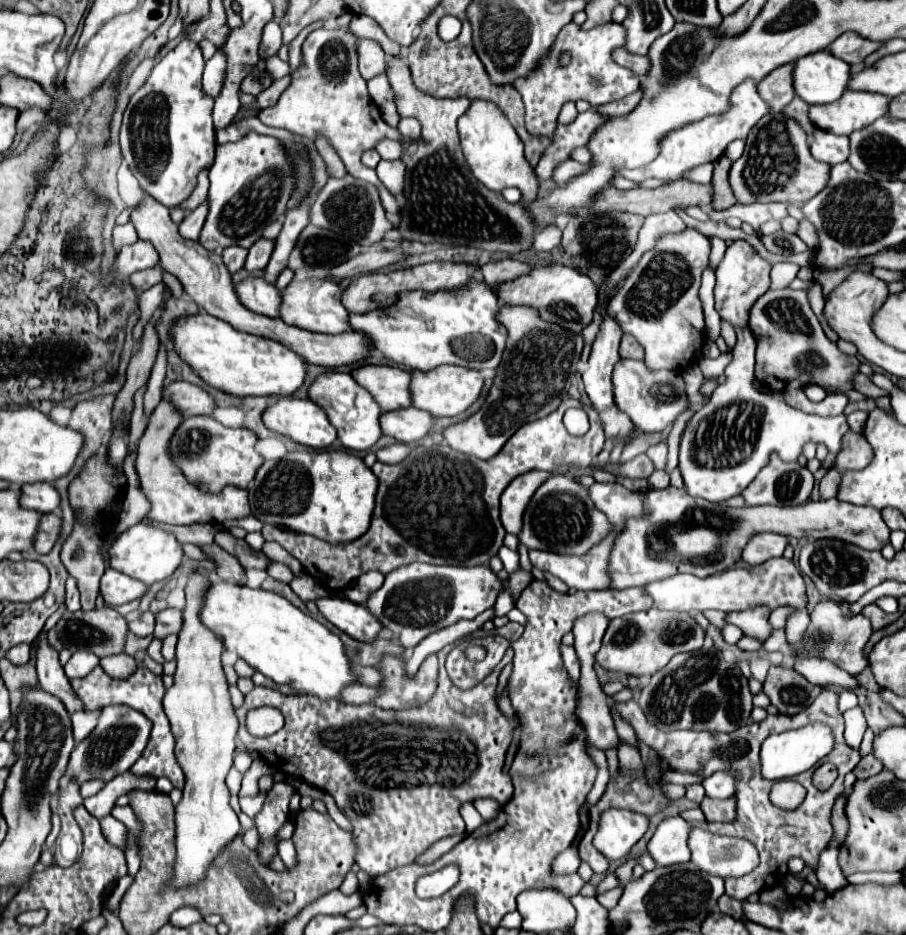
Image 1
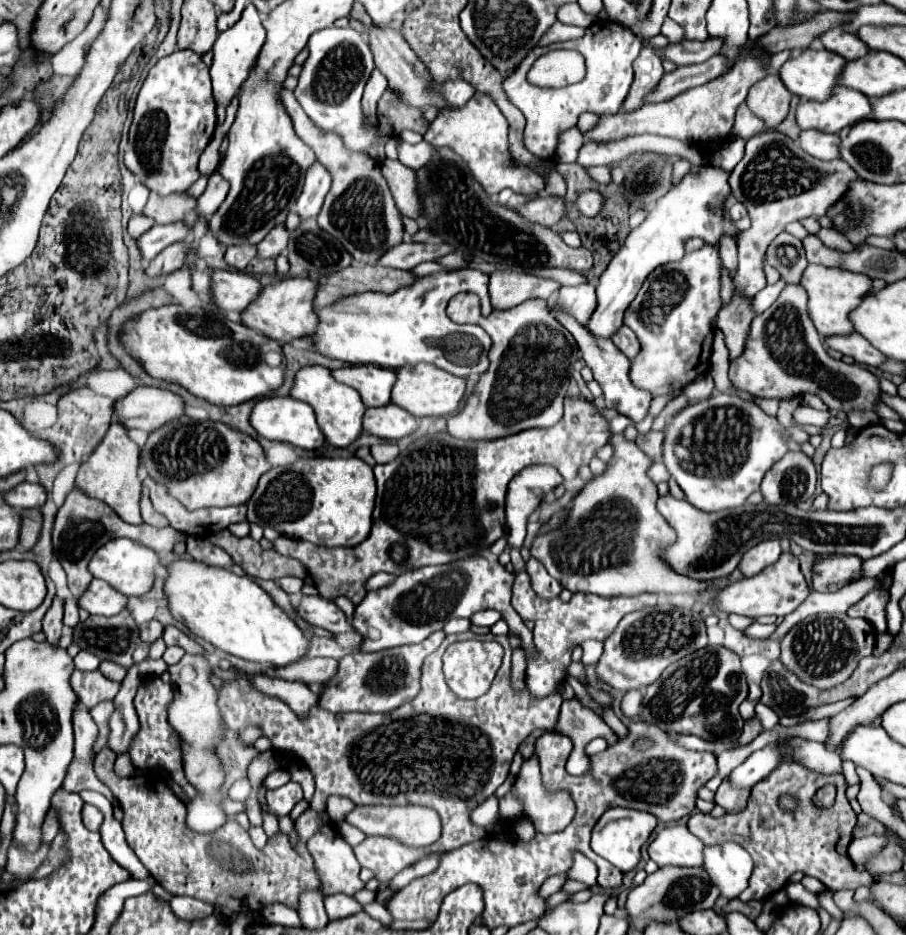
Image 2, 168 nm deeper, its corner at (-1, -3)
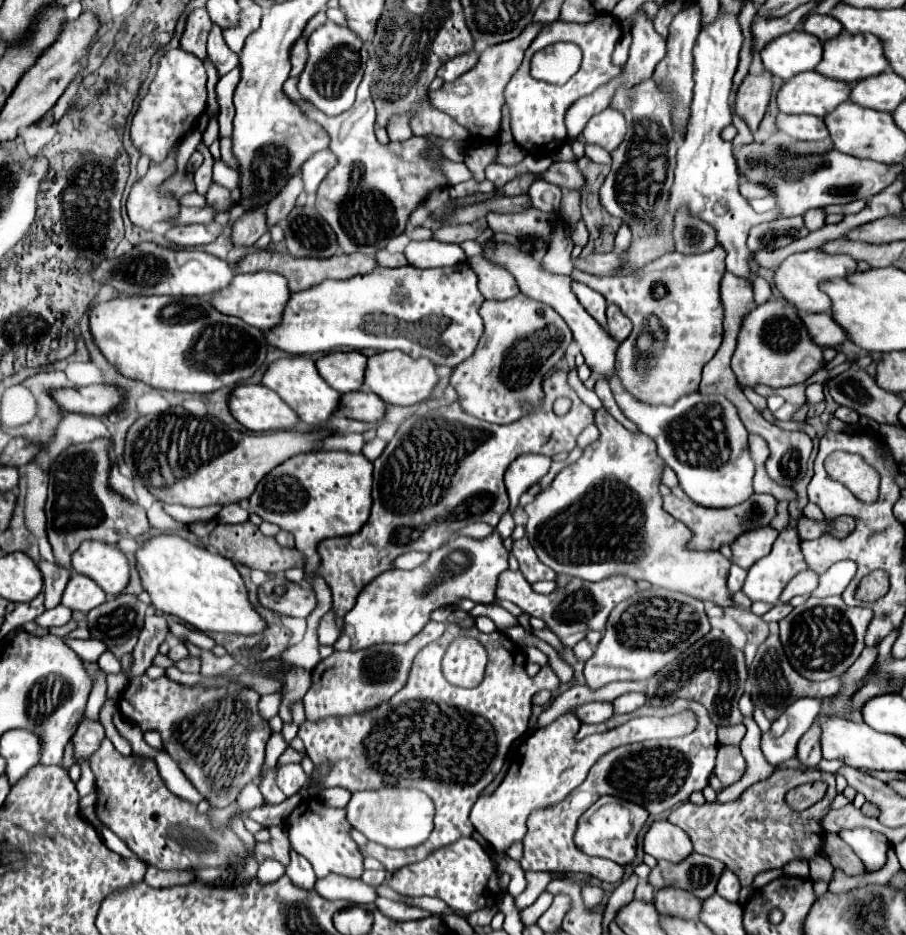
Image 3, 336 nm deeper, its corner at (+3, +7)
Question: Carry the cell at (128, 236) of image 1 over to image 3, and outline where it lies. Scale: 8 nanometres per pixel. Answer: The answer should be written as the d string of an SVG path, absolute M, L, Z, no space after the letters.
M175 151L167 157L167 161L159 165L151 165L147 175L137 181L127 199L127 213L133 225L141 229L151 229L155 223L171 219L179 209L179 203L171 197L157 195L157 187L175 171Z

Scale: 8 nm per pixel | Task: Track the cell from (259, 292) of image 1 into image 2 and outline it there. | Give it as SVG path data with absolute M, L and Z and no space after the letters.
M211 269L211 299L221 309L241 313L259 293L261 283L237 269Z

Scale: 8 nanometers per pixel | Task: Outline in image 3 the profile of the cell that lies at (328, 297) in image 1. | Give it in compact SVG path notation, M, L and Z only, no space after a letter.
M259 271L259 273L247 273L247 275L235 275L231 281L231 287L227 291L217 291L211 299L211 303L223 311L225 315L233 315L243 319L251 327L259 327L261 331L269 331L281 323L283 309L291 297L291 289L287 285L287 279L273 271Z

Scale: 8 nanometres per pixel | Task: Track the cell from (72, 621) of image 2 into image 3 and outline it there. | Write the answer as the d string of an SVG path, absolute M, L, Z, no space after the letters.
M57 605L51 611L45 611L39 619L35 619L41 627L53 627L53 625L65 625L71 619L71 609L65 605Z

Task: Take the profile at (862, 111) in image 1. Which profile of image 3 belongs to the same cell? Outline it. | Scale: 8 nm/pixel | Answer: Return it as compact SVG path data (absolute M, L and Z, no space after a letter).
M817 71L807 75L797 75L789 79L777 93L777 105L783 113L799 115L809 113L815 117L825 117L835 111L841 103L849 101L851 83L825 77Z

